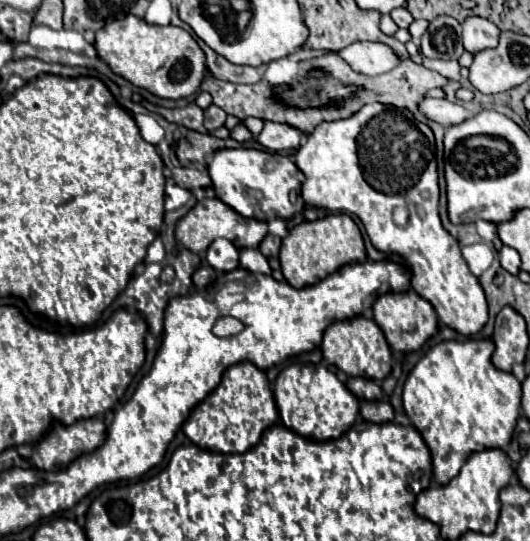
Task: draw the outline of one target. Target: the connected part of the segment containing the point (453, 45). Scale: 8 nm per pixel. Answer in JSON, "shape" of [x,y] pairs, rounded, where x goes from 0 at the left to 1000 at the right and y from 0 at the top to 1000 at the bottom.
{"shape":[[[823,31],[796,65],[792,94],[808,109],[868,109],[875,98],[868,76],[868,43],[853,31]]]}

